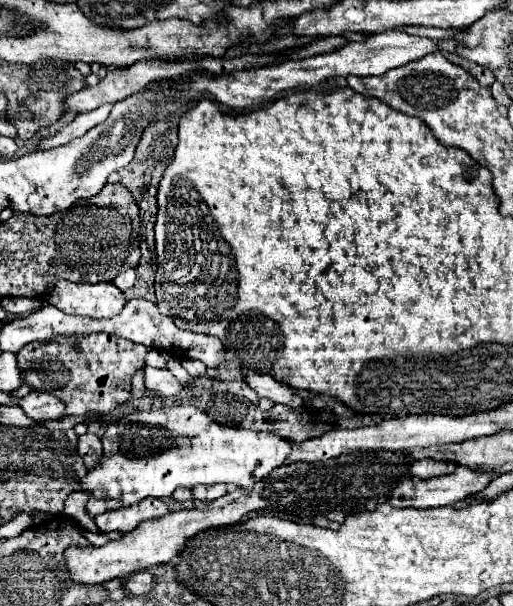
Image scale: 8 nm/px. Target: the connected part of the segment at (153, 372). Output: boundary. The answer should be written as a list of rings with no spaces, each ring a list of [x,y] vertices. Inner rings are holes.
[[[144,367],[146,371],[146,387],[158,391],[164,397],[176,397],[184,391],[184,385],[166,369],[154,369],[154,367]]]

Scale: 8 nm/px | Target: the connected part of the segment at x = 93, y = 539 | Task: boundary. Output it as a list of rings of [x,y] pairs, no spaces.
[[[82,527],[84,531],[85,537],[94,545],[94,546],[102,546],[106,544],[110,540],[119,540],[122,538],[123,534],[119,532],[110,532],[107,534],[97,534],[92,533]]]

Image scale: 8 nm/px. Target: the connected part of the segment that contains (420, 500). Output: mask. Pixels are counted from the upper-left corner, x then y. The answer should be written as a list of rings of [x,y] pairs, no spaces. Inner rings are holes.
[[[458,465],[458,469],[454,473],[444,475],[444,477],[432,477],[432,479],[408,477],[408,481],[404,481],[404,485],[398,485],[398,489],[392,493],[390,505],[394,505],[394,507],[414,507],[414,509],[430,509],[430,507],[452,505],[458,499],[464,499],[468,495],[474,495],[474,493],[486,489],[486,485],[494,479],[496,479],[496,475],[492,475],[492,473],[468,469],[468,467],[462,467],[462,465]]]

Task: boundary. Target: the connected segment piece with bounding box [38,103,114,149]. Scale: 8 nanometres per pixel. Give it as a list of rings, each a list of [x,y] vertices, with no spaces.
[[[108,103],[108,105],[102,105],[94,111],[88,111],[88,113],[78,113],[66,127],[62,127],[54,137],[48,137],[44,141],[40,141],[38,149],[52,149],[52,147],[58,147],[58,145],[64,145],[76,137],[82,137],[88,129],[100,125],[112,111],[114,103]]]

